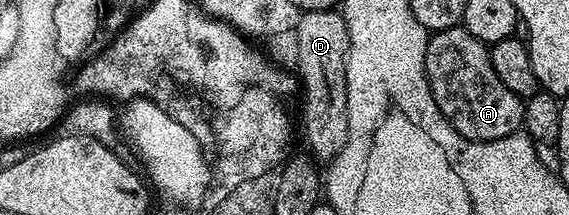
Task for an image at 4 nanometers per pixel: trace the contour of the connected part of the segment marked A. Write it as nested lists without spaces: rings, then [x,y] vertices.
[[[463,27],[433,32],[426,47],[426,75],[434,103],[442,115],[471,141],[493,141],[517,132],[524,124],[524,101],[498,79],[490,63],[489,46]]]

